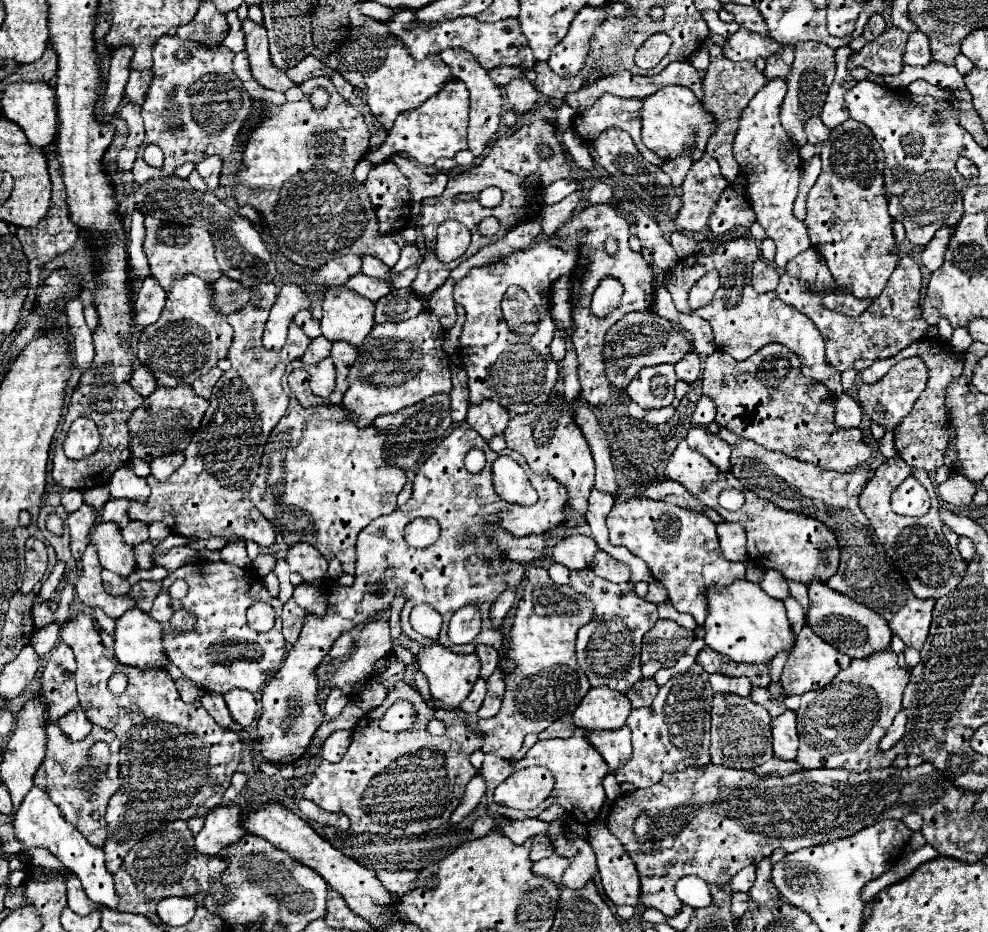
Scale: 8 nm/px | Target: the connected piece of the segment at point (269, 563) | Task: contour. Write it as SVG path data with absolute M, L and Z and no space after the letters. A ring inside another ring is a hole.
M259 554L255 560L253 560L253 568L255 568L255 572L259 574L259 576L265 576L265 574L269 574L271 570L273 570L273 566L275 566L275 556L273 554Z

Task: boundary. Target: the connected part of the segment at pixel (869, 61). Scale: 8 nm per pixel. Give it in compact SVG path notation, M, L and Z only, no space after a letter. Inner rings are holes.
M887 28L879 38L867 42L855 58L849 60L847 68L863 66L873 74L897 74L903 68L901 56L905 50L907 32L901 28Z

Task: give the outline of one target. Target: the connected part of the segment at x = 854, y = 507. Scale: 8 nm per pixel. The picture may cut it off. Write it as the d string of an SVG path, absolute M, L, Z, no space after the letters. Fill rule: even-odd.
M719 428L717 436L721 440L725 440L729 446L731 446L731 474L747 488L747 490L753 490L757 496L761 498L771 498L771 500L783 500L785 502L785 510L791 510L791 512L797 512L797 514L805 514L809 518L817 518L819 522L823 522L825 526L829 526L833 530L833 534L837 536L837 542L839 542L839 550L841 550L841 562L839 562L839 570L837 574L827 580L825 584L837 592L843 592L845 596L869 606L871 610L875 610L877 614L881 614L887 622L889 622L889 628L907 644L907 646L913 646L917 650L923 648L925 644L925 638L927 638L927 632L929 632L929 624L931 624L931 612L933 612L933 606L935 606L935 600L919 600L913 596L913 592L909 590L907 582L903 580L903 576L893 568L893 562L891 558L885 554L881 542L877 540L877 536L873 534L873 528L867 520L867 516L861 512L859 504L857 504L857 498L859 498L859 492L863 490L863 486L869 482L869 478L873 476L873 470L869 468L863 468L863 466L857 466L849 472L843 472L843 474L837 474L837 472L829 472L829 470L821 470L819 466L811 466L809 462L801 462L801 460L795 460L795 458L789 458L785 454L779 454L779 452L771 452L771 450L765 450L763 446L757 446L755 442L751 440L745 440L737 434L733 434L731 430L725 430L725 428Z

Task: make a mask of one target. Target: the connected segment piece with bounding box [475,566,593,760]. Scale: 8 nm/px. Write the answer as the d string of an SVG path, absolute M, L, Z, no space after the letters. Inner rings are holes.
M529 566L525 588L507 638L509 648L505 652L505 660L511 660L515 670L503 670L505 698L499 714L489 720L475 722L477 730L485 734L485 754L495 754L509 760L521 748L523 738L529 732L541 732L557 718L575 712L591 688L587 676L579 676L579 666L575 660L575 638L579 626L587 624L591 616L593 604L587 598L569 586L553 584L545 568Z

